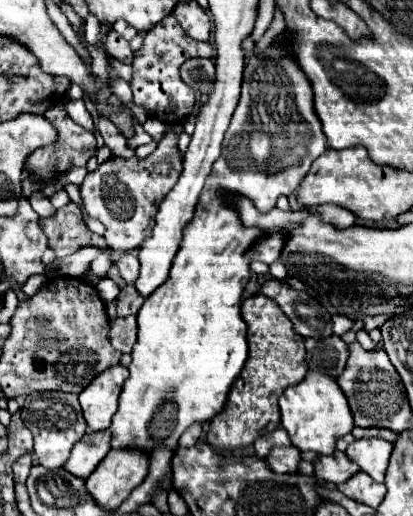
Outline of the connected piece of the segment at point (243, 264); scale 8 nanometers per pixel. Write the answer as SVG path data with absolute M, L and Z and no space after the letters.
M278 39L276 45L270 45L266 47L264 51L260 53L252 53L246 61L246 67L244 67L244 79L242 79L242 95L240 95L240 101L236 105L236 111L232 115L232 121L230 121L230 127L226 131L226 137L224 137L224 143L222 143L222 155L220 159L212 165L212 173L208 175L206 179L206 185L204 185L204 191L198 199L198 205L196 205L196 213L192 217L192 221L184 227L184 237L182 237L182 243L180 243L180 249L172 261L172 269L170 269L170 275L168 275L168 281L162 283L146 301L144 305L140 307L138 311L138 341L132 349L132 363L130 363L130 377L126 379L124 383L124 389L120 393L120 405L118 405L118 411L116 415L112 417L112 425L110 425L110 431L112 431L112 447L138 447L138 449L146 449L146 451L152 451L156 449L156 445L166 445L166 447L172 447L176 449L178 447L178 437L196 421L210 421L214 415L218 415L226 403L226 397L228 397L228 391L230 391L230 385L234 383L234 379L240 375L242 367L244 367L244 361L248 359L248 343L246 343L246 323L240 315L240 303L242 303L242 291L250 279L250 259L246 257L246 251L250 247L254 247L254 243L258 243L258 239L262 239L266 235L266 231L262 231L260 227L244 227L242 221L240 221L240 215L238 211L234 211L236 207L226 201L226 195L240 195L240 197L248 197L254 207L262 213L274 209L278 197L282 195L290 195L292 191L296 191L296 187L300 185L300 181L304 179L304 175L310 171L310 165L316 157L320 157L324 151L326 151L326 135L322 131L322 123L314 111L314 93L312 93L312 85L306 77L306 73L298 67L298 63L294 61L296 55L294 51L288 49L288 43Z

